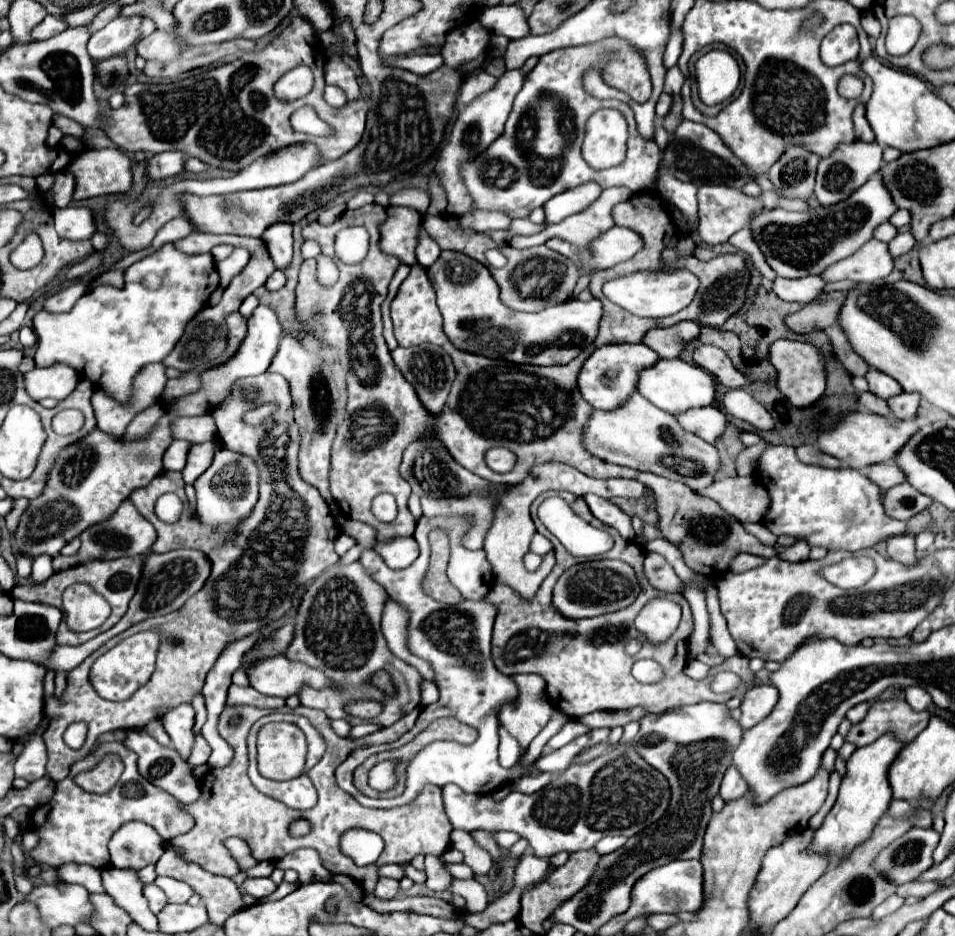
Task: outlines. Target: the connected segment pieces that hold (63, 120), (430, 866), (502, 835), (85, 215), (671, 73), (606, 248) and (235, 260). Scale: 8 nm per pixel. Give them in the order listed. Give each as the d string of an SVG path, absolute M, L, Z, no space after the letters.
M54 113L54 125L64 133L64 135L76 135L76 137L84 137L84 129L76 123L76 121L72 121L72 119L68 119L66 115L58 115L58 113Z
M428 854L425 856L425 868L428 873L428 879L426 879L426 887L432 889L432 891L446 891L452 881L452 875L444 869L440 857L436 855Z
M496 831L496 833L492 833L492 837L494 837L494 841L498 843L500 849L508 849L520 839L518 833L508 833L508 831Z
M84 207L54 209L54 223L56 223L58 235L62 239L70 239L70 241L90 239L96 231L92 211L84 209Z
M678 67L668 69L666 79L664 79L664 93L668 93L668 95L678 95L682 83L684 83L684 77L682 77L680 69L678 69Z
M612 227L612 231L606 231L592 243L592 249L590 257L582 255L582 263L596 269L608 269L632 259L642 249L642 239L632 229Z
M234 249L234 253L228 259L216 263L216 271L220 273L220 285L228 287L230 279L238 275L246 267L246 263L248 263L248 251L244 249Z

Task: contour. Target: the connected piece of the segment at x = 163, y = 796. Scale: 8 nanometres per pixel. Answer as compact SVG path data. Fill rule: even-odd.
M106 741L99 743L95 752L74 763L70 769L70 779L56 783L56 791L52 799L32 811L32 827L38 833L40 843L32 851L28 851L28 857L38 865L48 865L48 867L58 867L62 863L72 861L72 863L86 863L96 869L104 869L110 863L108 841L112 833L128 821L144 821L152 825L158 831L158 835L166 841L170 841L176 835L188 833L194 827L194 819L180 809L174 797L170 797L164 791L158 791L152 783L148 783L138 773L136 761L138 761L136 753L126 751L122 741ZM108 753L116 753L122 757L124 761L122 779L108 793L102 795L80 789L72 781L72 777L94 767Z

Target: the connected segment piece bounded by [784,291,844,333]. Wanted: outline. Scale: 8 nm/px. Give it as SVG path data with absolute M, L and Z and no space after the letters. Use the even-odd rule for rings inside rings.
M826 293L822 299L806 303L800 311L788 315L784 319L786 327L794 333L810 333L814 329L824 329L836 323L838 309L842 307L844 293Z

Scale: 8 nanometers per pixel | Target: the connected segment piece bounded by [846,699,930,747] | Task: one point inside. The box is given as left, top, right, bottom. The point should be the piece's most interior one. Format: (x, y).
(892, 715)

